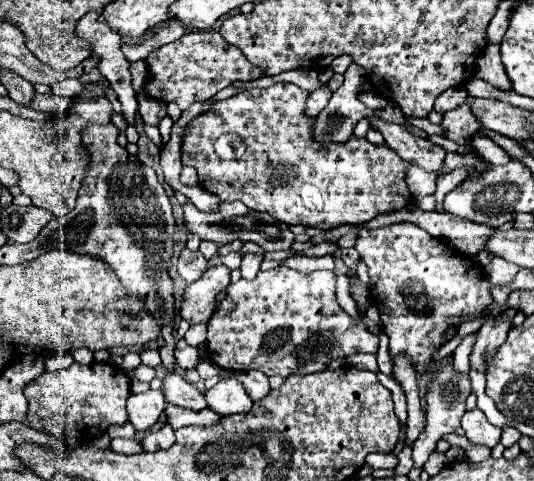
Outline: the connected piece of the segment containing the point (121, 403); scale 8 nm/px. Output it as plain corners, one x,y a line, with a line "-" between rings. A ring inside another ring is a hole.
72,363
70,369
60,373
44,373
36,377
24,387
24,393
28,399
28,415
24,423
58,439
76,437
78,431
78,439
90,441
110,425
124,425
128,421
126,399
130,395
130,377
114,363

